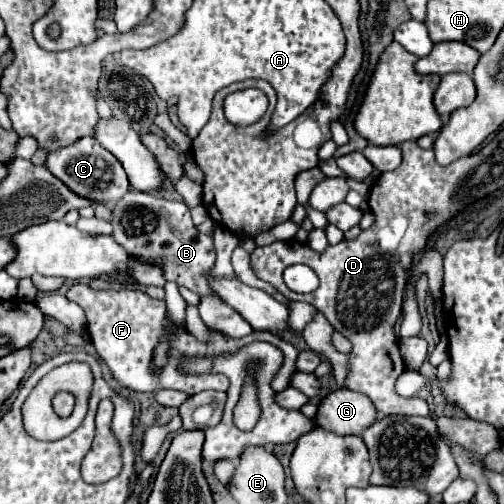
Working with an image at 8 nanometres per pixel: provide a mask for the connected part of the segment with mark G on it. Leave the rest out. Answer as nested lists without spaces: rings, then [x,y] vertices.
[[[350,389],[332,391],[318,407],[318,425],[326,431],[340,435],[360,435],[370,423],[376,421],[374,403]]]

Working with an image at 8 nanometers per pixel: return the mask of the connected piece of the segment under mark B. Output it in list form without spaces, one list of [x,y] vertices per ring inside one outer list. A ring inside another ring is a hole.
[[[128,191],[118,203],[112,207],[110,219],[114,231],[114,239],[132,255],[144,259],[160,259],[160,269],[166,281],[174,281],[184,285],[200,295],[208,293],[208,285],[204,283],[204,273],[214,267],[216,249],[212,245],[212,237],[204,235],[196,229],[190,217],[190,209],[178,201],[166,201],[162,197],[154,197],[140,191]],[[146,229],[154,229],[146,233]]]

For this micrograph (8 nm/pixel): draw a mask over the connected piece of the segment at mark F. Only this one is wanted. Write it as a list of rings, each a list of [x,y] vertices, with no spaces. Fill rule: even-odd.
[[[76,283],[68,289],[66,297],[78,303],[82,309],[86,309],[90,341],[94,343],[98,355],[110,367],[112,377],[116,381],[120,381],[124,387],[130,387],[134,391],[176,389],[176,391],[184,391],[186,395],[194,395],[194,393],[200,393],[200,391],[206,391],[206,389],[226,391],[228,389],[228,379],[224,375],[192,377],[192,375],[182,375],[182,373],[174,371],[174,367],[178,363],[178,357],[182,353],[186,353],[186,355],[228,353],[228,351],[236,351],[242,345],[252,343],[252,341],[268,341],[268,343],[274,343],[276,347],[280,347],[284,351],[284,365],[282,365],[280,373],[274,377],[274,383],[272,383],[274,391],[284,391],[290,385],[290,377],[296,373],[294,361],[298,359],[298,349],[292,343],[282,341],[280,337],[276,337],[274,333],[268,333],[268,331],[254,331],[254,333],[250,333],[248,337],[242,337],[242,339],[230,339],[228,335],[222,335],[220,331],[210,331],[208,341],[198,341],[188,329],[174,327],[174,323],[170,323],[170,319],[166,319],[166,303],[164,301],[152,299],[144,291],[132,291],[132,289],[94,291],[86,283]],[[164,339],[170,341],[168,363],[160,371],[152,371],[154,347],[158,343],[162,343]]]

